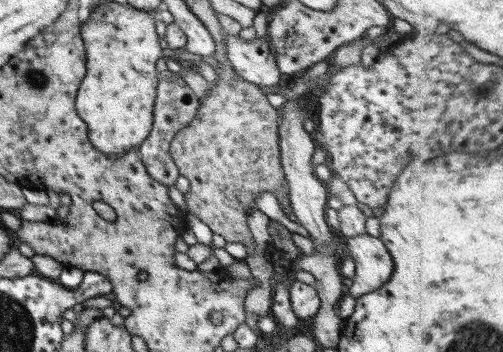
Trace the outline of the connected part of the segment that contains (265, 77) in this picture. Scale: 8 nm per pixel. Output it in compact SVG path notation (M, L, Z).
M224 34L224 38L227 59L241 78L270 90L279 84L283 74L279 72L275 54L267 42L259 38L246 42L237 35Z

